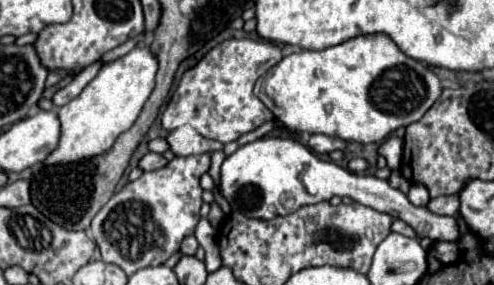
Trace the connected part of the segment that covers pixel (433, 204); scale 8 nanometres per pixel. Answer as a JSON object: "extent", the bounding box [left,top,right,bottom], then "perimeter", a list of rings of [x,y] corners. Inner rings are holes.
{"extent":[426,195,458,215],"perimeter":[[[448,195],[448,197],[434,197],[430,199],[430,203],[426,205],[432,213],[438,213],[438,215],[456,215],[458,213],[458,197],[456,195]]]}

